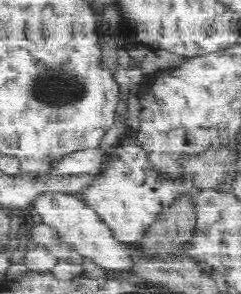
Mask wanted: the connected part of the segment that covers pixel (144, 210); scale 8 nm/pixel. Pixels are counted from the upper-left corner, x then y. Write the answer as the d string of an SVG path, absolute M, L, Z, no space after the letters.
M132 134L127 135L123 143L112 148L107 157L106 173L83 191L84 200L113 228L119 241L136 245L147 235L162 209L176 195L187 191L188 185L186 182L169 181L151 170L146 153L136 144Z

